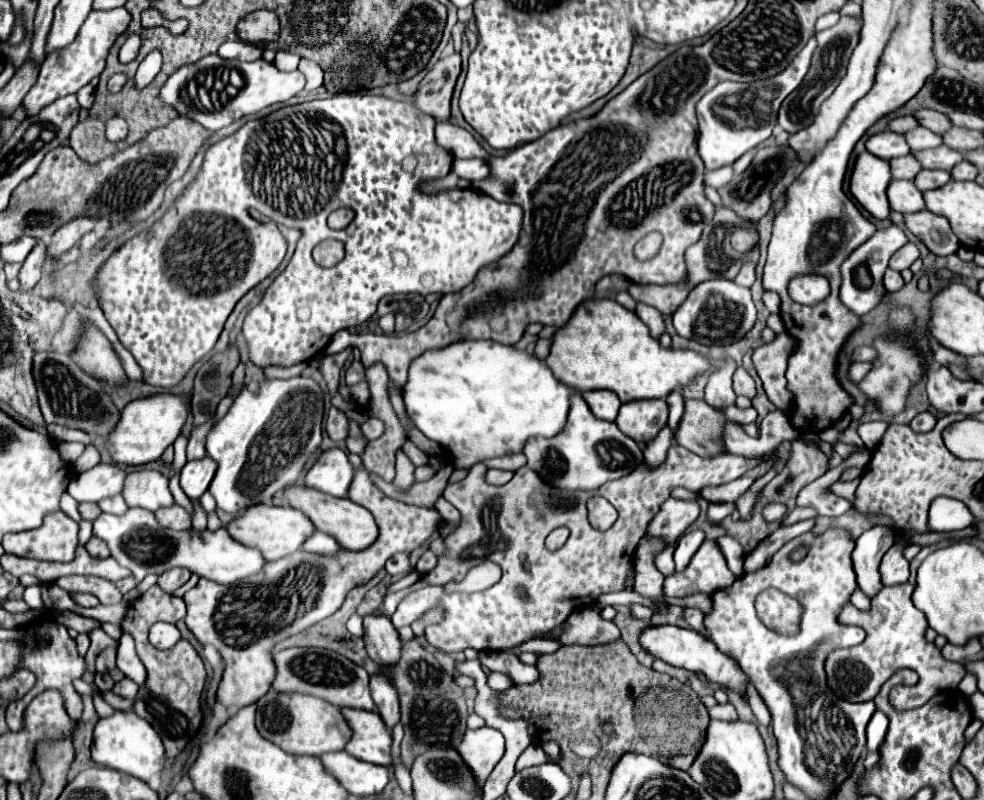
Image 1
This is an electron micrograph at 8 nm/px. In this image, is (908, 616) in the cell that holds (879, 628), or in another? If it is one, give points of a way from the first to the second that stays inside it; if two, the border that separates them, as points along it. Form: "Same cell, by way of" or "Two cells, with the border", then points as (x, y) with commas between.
Same cell, by way of (892, 634)

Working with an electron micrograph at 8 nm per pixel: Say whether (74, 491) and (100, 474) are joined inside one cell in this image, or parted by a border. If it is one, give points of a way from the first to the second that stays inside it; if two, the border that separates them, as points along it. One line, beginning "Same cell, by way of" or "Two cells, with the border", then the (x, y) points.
Same cell, by way of (87, 484)

